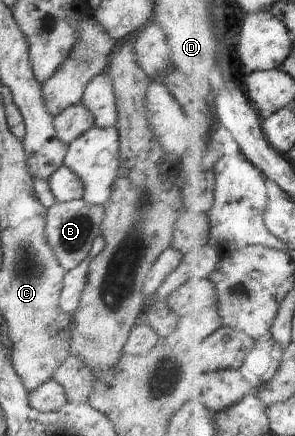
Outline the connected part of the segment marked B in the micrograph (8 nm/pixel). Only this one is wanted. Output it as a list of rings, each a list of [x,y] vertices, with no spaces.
[[[83,199],[57,203],[47,210],[44,235],[59,266],[62,266],[64,271],[77,268],[87,257],[94,239],[101,235],[104,218],[103,207],[87,204]]]

